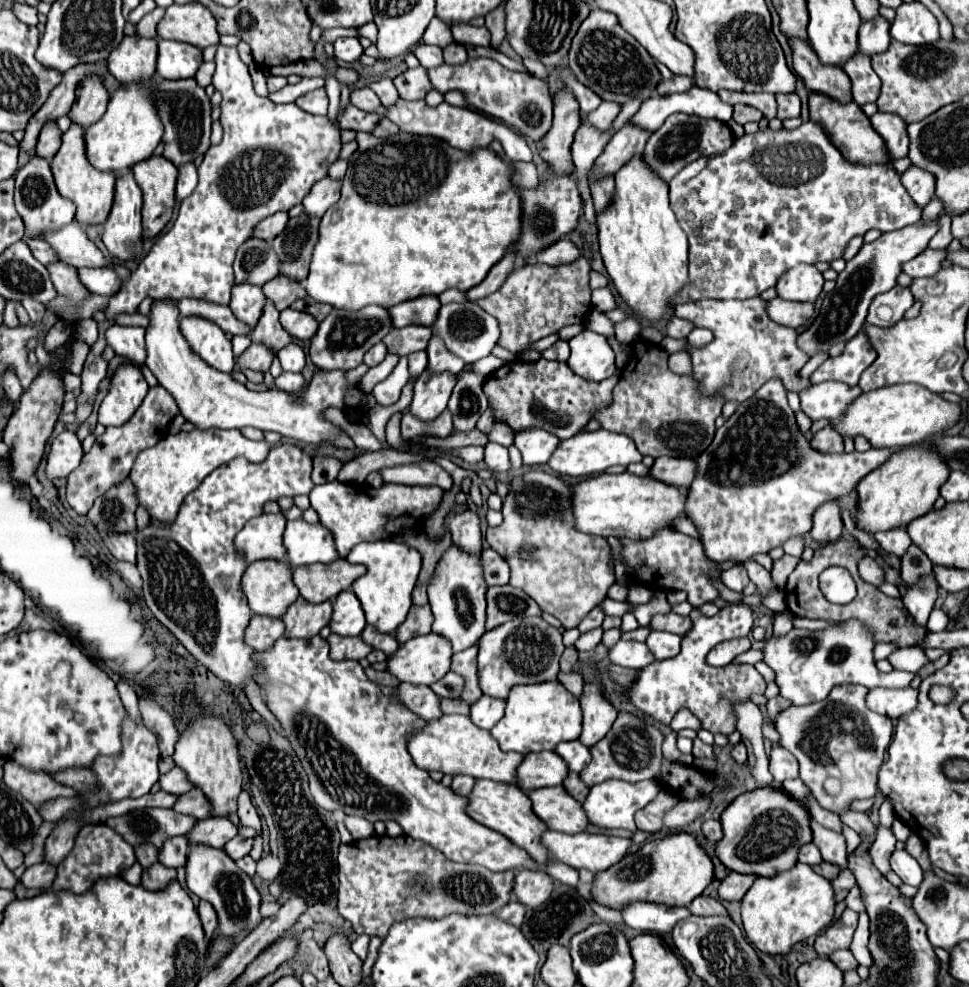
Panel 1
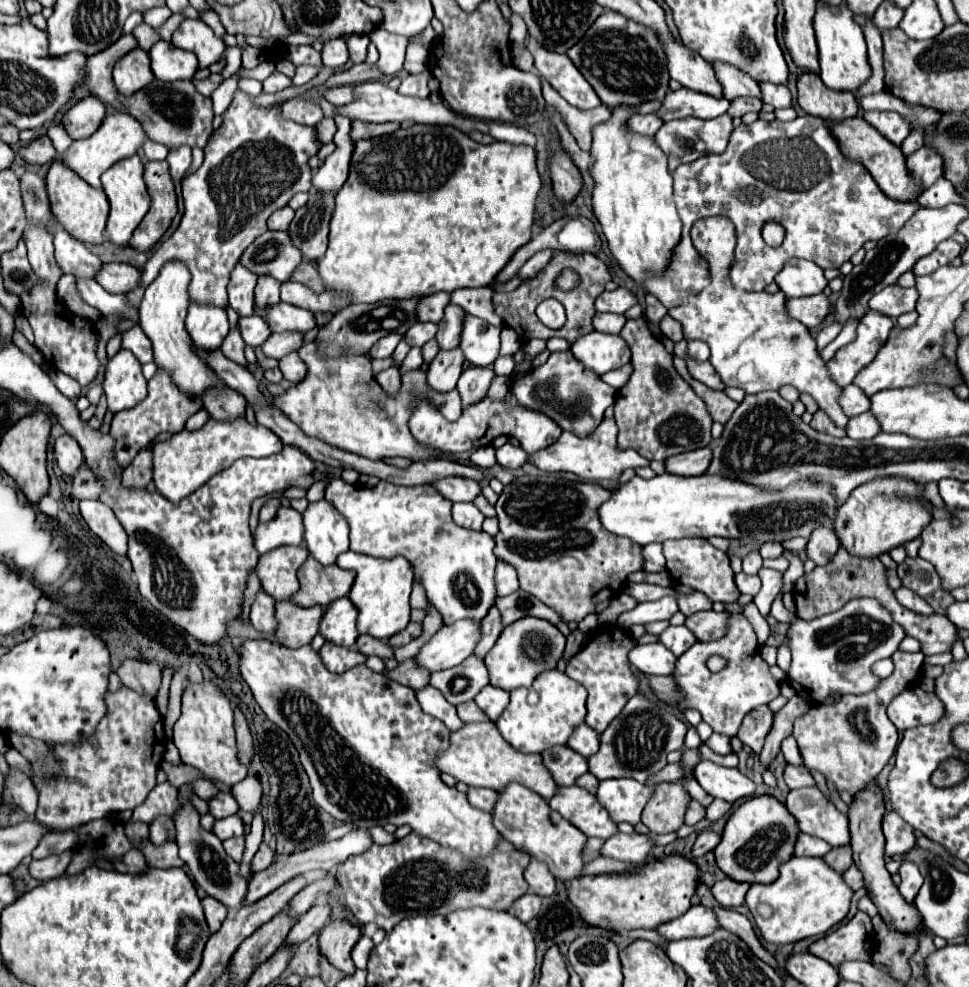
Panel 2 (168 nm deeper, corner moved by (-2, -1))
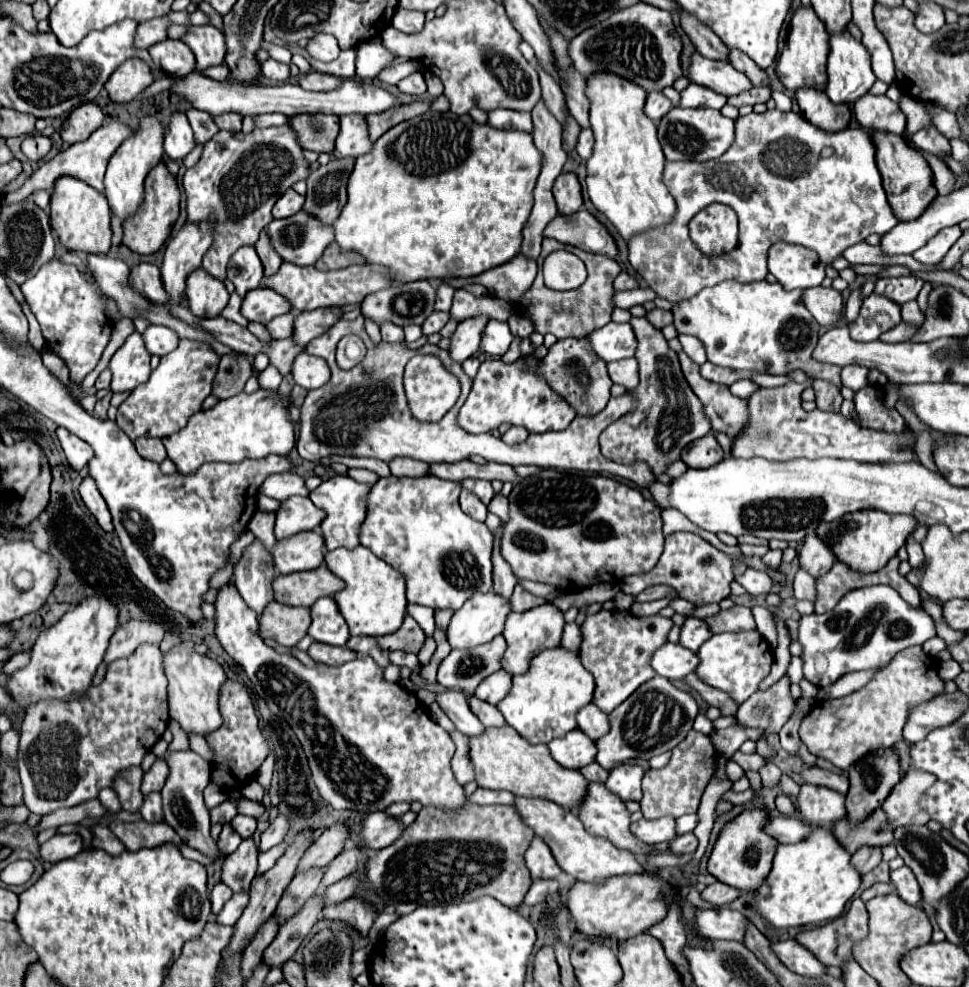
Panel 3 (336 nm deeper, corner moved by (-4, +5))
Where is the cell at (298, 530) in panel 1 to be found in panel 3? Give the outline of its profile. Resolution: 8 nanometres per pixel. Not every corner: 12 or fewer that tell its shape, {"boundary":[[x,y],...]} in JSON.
{"boundary":[[334,475],[310,493],[326,551],[360,545],[370,485]]}

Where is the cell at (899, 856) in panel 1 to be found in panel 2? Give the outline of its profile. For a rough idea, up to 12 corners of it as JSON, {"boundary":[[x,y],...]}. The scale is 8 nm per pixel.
{"boundary":[[902,863],[902,897],[912,903],[924,879],[916,865]]}

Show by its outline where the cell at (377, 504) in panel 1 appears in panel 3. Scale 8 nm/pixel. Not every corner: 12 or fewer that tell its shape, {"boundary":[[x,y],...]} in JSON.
{"boundary":[[382,477],[360,543],[410,603],[492,589],[494,535],[456,481]]}

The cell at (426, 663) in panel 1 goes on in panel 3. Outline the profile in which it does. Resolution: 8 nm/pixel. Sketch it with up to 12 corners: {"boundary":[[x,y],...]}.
{"boundary":[[476,593],[452,615],[448,643],[470,649],[502,633],[510,603]]}

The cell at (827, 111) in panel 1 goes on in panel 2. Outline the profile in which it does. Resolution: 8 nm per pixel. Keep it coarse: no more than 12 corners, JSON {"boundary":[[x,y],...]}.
{"boundary":[[862,117],[830,125],[842,153],[858,159],[890,199],[916,201],[898,145]]}

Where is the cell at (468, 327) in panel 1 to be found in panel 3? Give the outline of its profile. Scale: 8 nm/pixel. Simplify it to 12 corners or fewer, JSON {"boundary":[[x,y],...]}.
{"boundary":[[490,319],[482,347],[490,357],[508,351],[512,333],[508,323]]}

